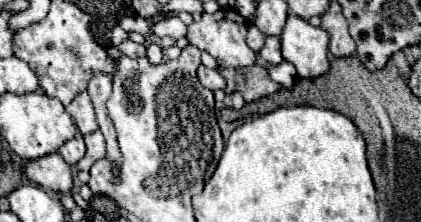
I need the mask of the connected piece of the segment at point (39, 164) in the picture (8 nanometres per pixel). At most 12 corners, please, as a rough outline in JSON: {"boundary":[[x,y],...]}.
{"boundary":[[59,153],[27,161],[23,175],[43,189],[69,193],[71,167]]}

